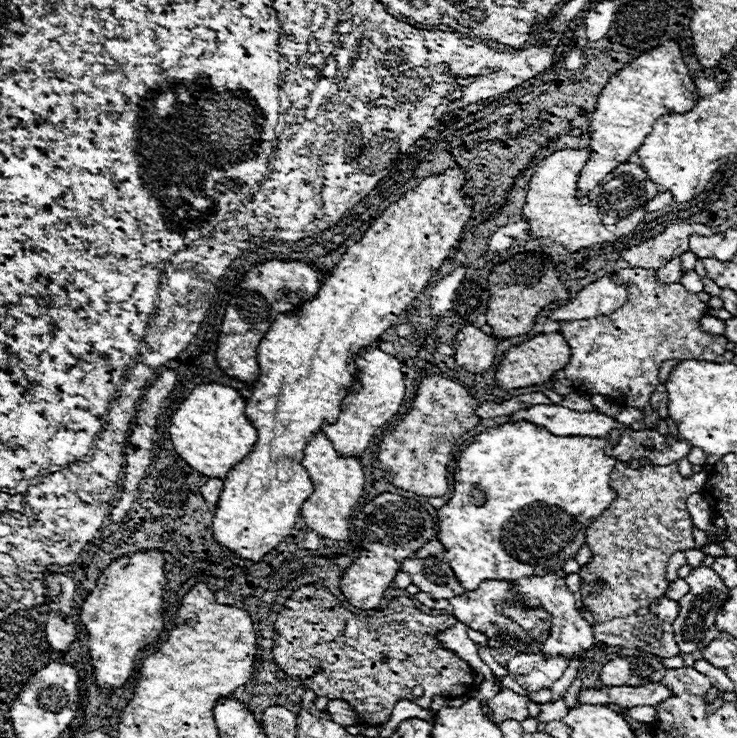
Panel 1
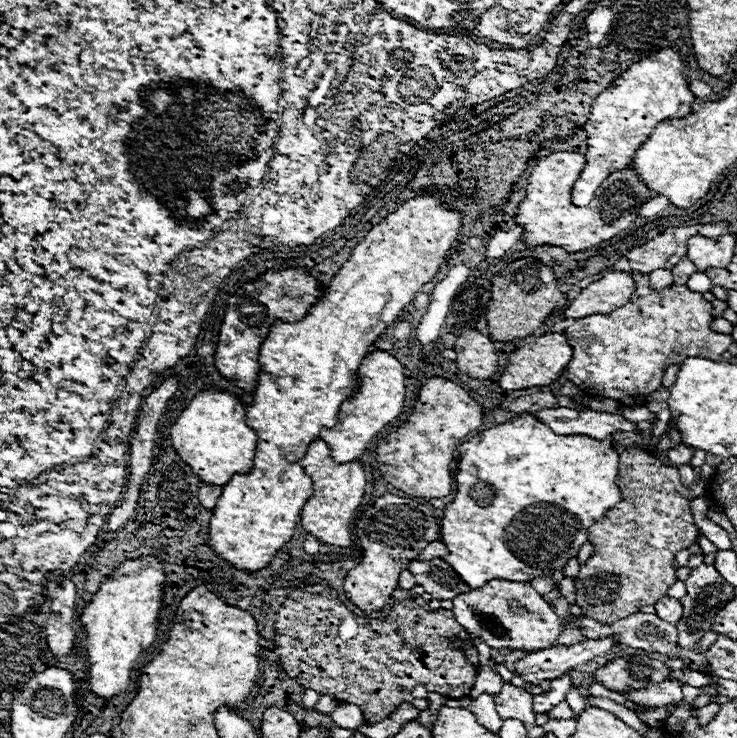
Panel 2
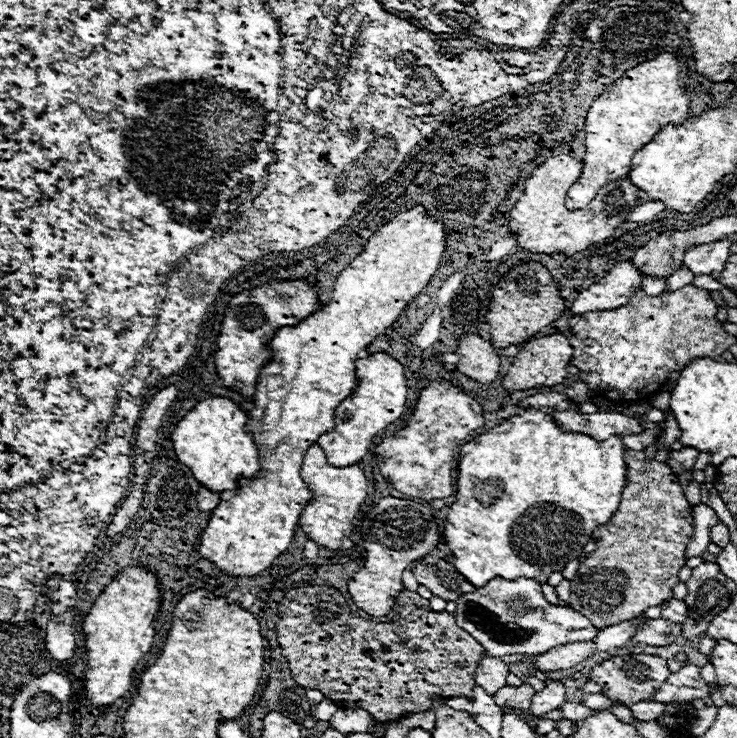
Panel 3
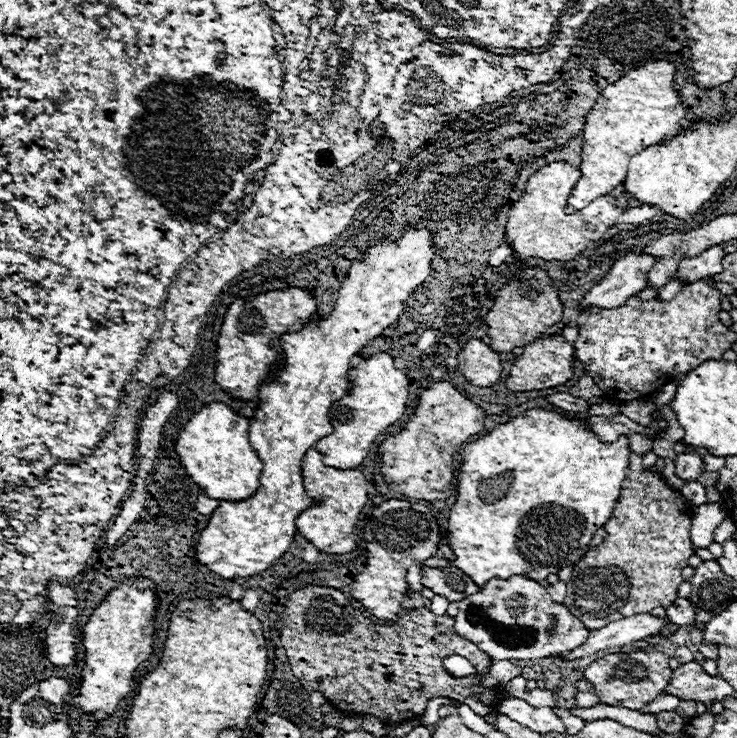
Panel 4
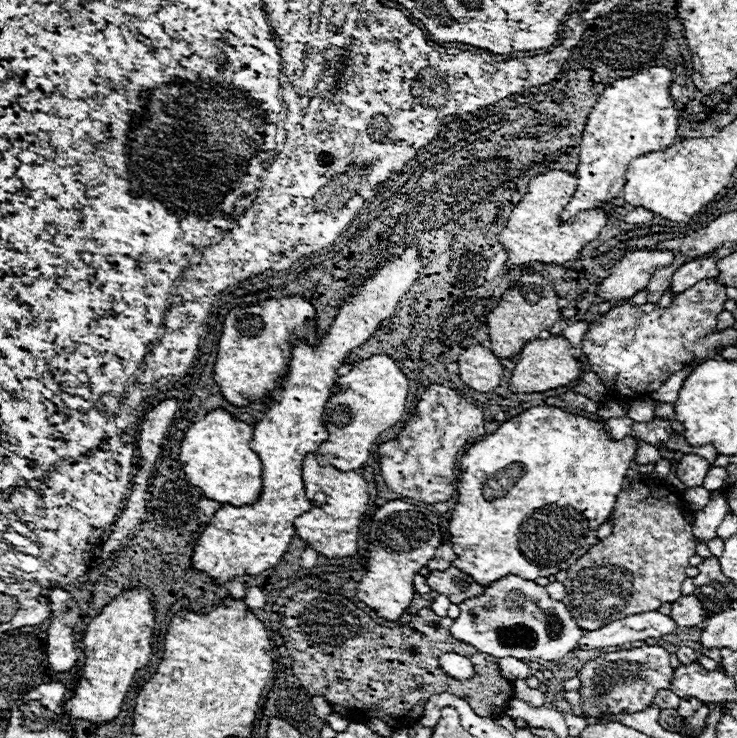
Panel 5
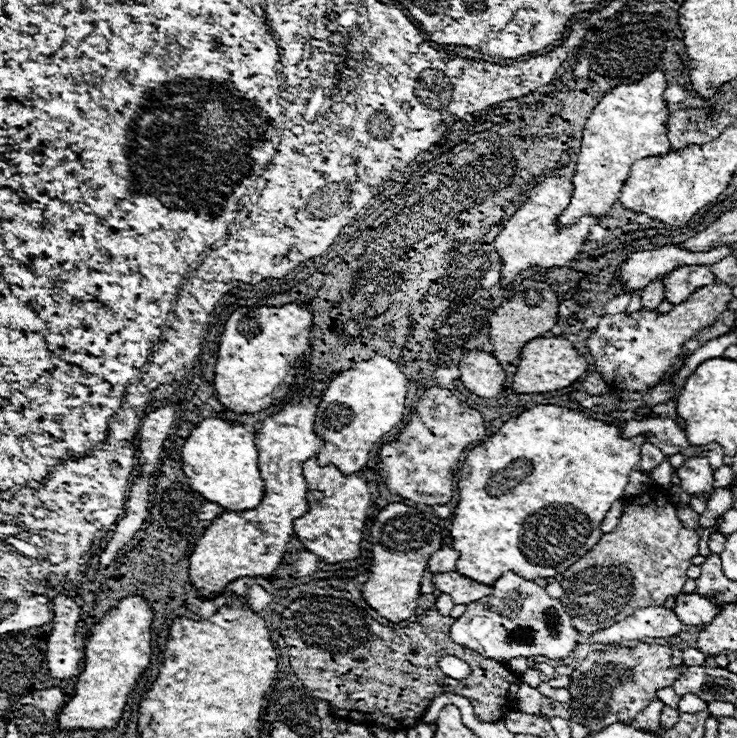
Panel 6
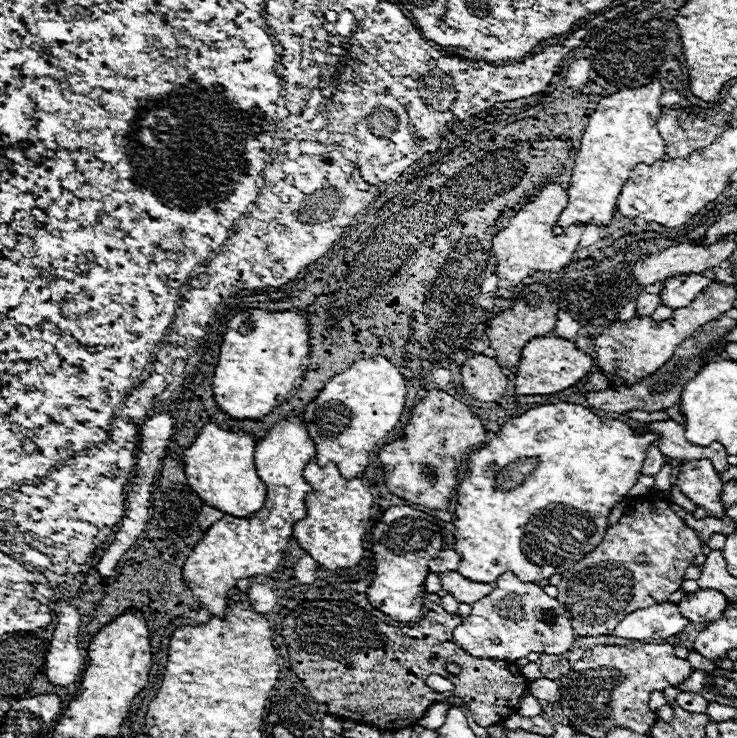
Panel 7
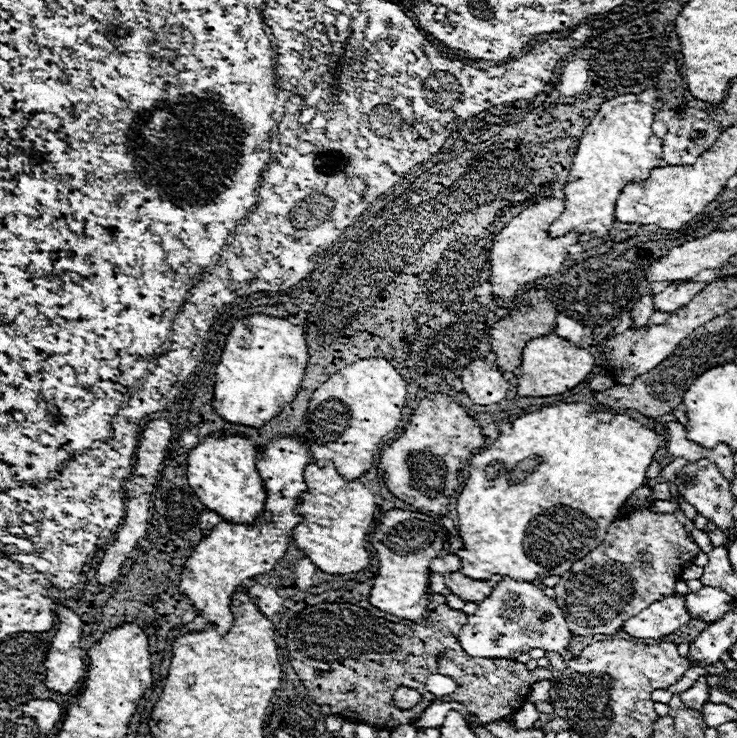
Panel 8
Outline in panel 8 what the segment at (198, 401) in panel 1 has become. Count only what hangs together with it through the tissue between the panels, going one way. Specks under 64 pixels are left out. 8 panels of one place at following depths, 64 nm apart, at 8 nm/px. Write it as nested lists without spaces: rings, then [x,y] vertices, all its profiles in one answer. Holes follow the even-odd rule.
[[[208,436],[188,454],[188,484],[200,502],[232,524],[254,524],[264,508],[264,486],[256,470],[256,454],[250,438],[244,436]]]

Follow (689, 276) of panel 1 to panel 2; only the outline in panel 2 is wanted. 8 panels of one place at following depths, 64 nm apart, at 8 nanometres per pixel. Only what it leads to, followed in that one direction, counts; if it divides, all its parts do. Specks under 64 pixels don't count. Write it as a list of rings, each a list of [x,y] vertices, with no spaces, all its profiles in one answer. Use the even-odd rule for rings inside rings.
[[[694,272],[694,274],[688,278],[686,286],[694,288],[696,292],[708,292],[708,290],[712,290],[714,282],[712,282],[704,272]]]

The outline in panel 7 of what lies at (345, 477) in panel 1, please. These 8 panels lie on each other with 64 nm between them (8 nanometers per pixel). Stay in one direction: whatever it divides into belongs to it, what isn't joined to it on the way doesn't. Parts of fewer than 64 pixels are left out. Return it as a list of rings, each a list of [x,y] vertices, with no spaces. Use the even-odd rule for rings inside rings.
[[[314,460],[306,464],[304,480],[312,486],[312,492],[306,494],[306,518],[294,526],[294,538],[322,568],[338,570],[358,566],[366,554],[364,536],[372,522],[374,498],[360,478],[346,480],[334,464],[318,466]]]

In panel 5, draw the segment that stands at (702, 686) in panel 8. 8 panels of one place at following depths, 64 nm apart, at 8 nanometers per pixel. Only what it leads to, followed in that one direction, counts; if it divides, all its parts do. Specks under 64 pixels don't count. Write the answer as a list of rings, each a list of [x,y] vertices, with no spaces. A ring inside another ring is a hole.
[[[688,696],[688,698],[682,698],[682,700],[680,700],[680,706],[678,706],[676,710],[678,710],[678,714],[680,714],[682,718],[686,718],[686,716],[692,716],[700,706],[702,706],[702,702],[700,702],[698,698]]]

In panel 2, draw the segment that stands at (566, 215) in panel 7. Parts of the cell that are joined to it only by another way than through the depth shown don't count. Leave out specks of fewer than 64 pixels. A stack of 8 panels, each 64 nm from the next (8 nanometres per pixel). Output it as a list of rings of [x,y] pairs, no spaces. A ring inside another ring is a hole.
[[[664,48],[636,64],[632,64],[620,78],[616,78],[592,104],[590,108],[590,118],[586,120],[586,136],[588,136],[588,152],[586,152],[586,166],[580,172],[580,178],[576,180],[572,188],[572,204],[574,206],[588,206],[590,200],[594,198],[596,188],[612,174],[620,172],[630,166],[634,152],[646,142],[646,138],[652,134],[652,130],[662,122],[670,118],[682,118],[692,112],[694,104],[694,94],[688,90],[688,84],[682,74],[682,62],[678,52],[672,48]]]

